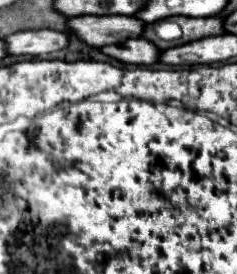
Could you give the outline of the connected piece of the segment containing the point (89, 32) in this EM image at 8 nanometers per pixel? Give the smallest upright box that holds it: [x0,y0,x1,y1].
[67,16,143,48]

